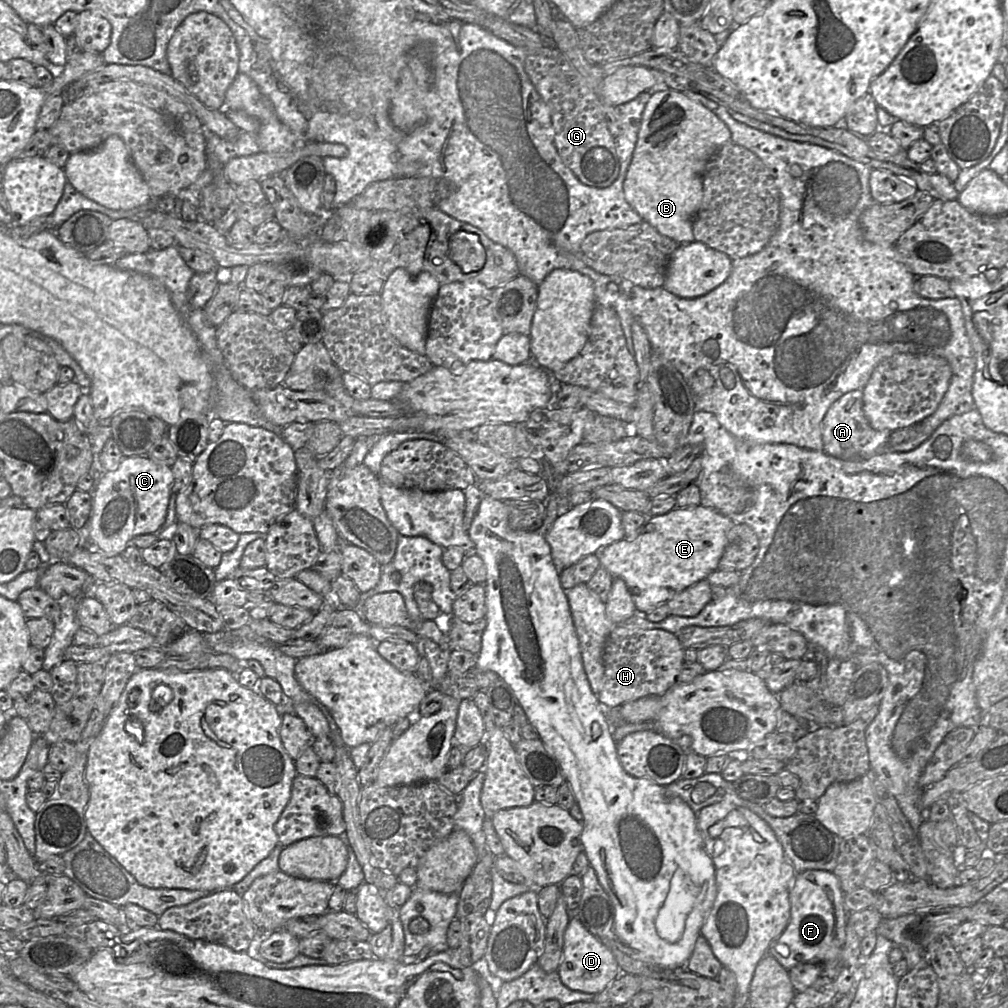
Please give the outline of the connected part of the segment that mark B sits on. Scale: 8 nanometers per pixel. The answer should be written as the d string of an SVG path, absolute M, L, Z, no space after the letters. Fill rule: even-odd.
M666 89L652 94L624 181L627 202L662 235L679 245L692 243L692 222L702 202L708 163L718 149L730 142L731 133L724 122L683 92Z

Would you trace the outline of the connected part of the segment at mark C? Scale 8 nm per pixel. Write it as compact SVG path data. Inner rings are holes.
M148 455L123 458L115 470L103 473L97 481L90 516L91 543L98 551L116 556L122 553L134 536L156 532L165 522L173 483L172 468L154 461Z

